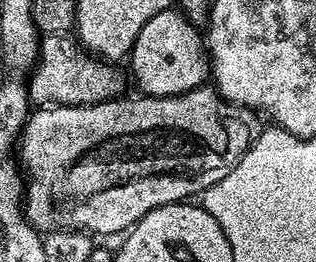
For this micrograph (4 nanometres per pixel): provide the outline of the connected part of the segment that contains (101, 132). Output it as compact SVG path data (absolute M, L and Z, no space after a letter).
M206 85L203 87L196 87L193 91L188 91L183 95L168 95L167 97L159 97L156 99L153 95L145 95L144 97L137 97L141 99L125 99L126 97L118 97L115 99L107 99L104 103L92 103L86 107L59 107L56 105L46 106L44 109L37 109L30 114L29 119L25 122L25 130L21 133L19 140L19 163L23 168L24 174L27 176L27 186L23 191L23 210L26 219L37 228L38 232L48 233L51 231L83 231L86 233L94 233L98 231L101 235L117 235L128 232L134 225L144 217L151 209L155 209L159 205L167 205L168 203L183 203L192 200L194 197L200 196L211 185L215 185L219 181L223 181L223 177L227 177L227 173L231 169L235 169L235 165L241 160L245 154L248 153L249 147L261 136L263 130L262 120L259 118L258 112L250 111L248 107L243 107L235 103L229 103L220 95L212 86Z

